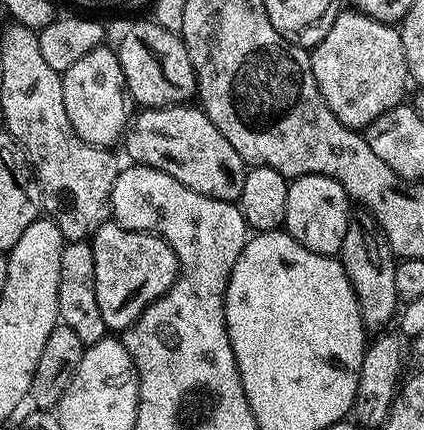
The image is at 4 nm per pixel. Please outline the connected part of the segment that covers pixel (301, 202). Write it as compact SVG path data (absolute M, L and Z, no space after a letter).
M306 174L294 179L287 187L285 220L286 233L294 238L309 252L314 254L338 255L343 248L345 232L353 221L352 203L343 185L336 178L320 174Z

